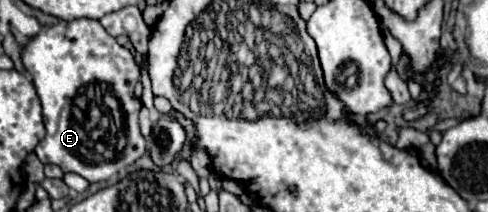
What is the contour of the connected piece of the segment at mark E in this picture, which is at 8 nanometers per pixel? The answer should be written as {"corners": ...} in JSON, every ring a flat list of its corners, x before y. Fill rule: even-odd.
{"corners":[[96,19,58,21,56,25,44,25,22,49,22,63,32,75,36,93,42,101,42,117,46,137,38,143,36,155,48,165,58,165,64,171,76,171,78,163,134,163,144,155,144,137,138,127,140,99,134,97,134,85,140,79,140,67,134,55,116,43,112,35,104,31]]}

